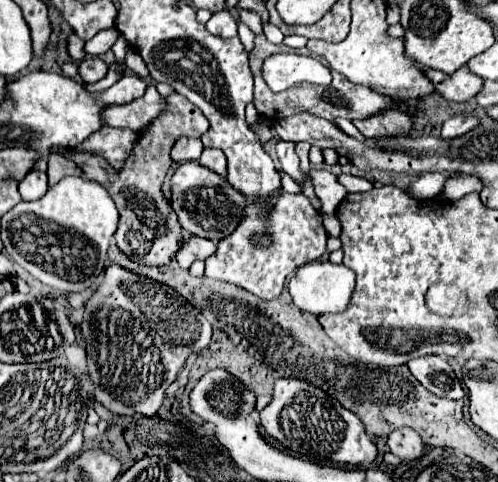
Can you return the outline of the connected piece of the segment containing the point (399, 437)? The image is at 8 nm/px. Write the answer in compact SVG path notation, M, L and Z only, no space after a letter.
M410 428L394 430L394 434L388 436L388 448L392 454L396 454L404 462L418 460L424 454L424 444L420 436Z

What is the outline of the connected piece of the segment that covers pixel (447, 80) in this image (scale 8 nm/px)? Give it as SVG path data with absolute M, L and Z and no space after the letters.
M468 66L458 68L454 74L444 74L438 70L426 70L424 74L434 84L440 96L454 102L468 102L482 88L482 80L476 74L472 74Z

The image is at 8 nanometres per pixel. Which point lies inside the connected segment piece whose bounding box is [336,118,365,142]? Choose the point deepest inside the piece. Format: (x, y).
(346, 125)

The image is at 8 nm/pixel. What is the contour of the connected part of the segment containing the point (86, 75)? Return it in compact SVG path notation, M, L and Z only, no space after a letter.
M84 58L80 62L80 78L84 82L98 82L108 74L108 64L100 58Z

